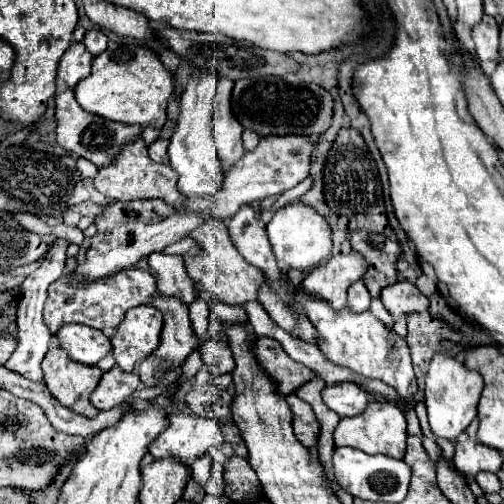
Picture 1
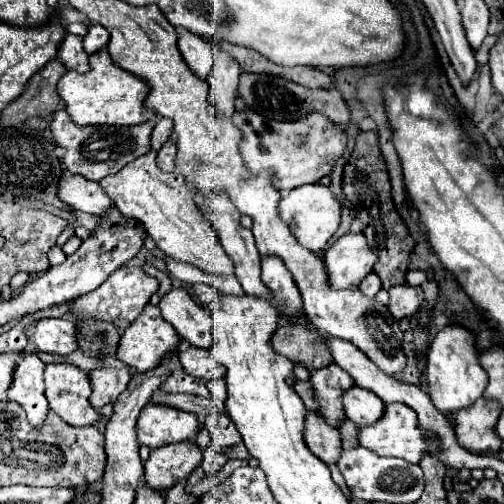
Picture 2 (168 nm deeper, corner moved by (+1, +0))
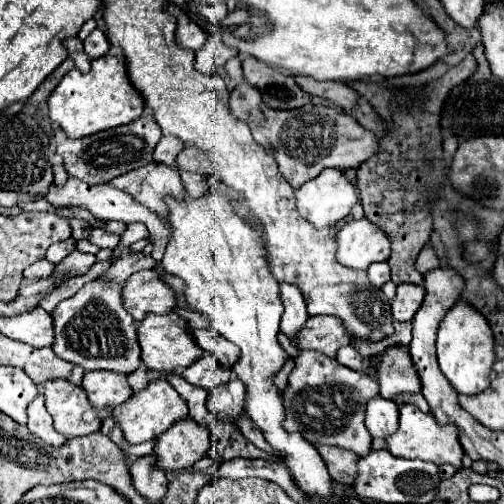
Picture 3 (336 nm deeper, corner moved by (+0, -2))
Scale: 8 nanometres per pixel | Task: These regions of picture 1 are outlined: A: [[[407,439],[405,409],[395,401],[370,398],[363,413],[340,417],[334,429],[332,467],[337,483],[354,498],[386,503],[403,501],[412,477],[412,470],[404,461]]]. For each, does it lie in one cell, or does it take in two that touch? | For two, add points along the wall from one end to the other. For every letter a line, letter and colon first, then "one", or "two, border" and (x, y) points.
A: two, border (335, 448), (344, 445), (353, 446), (369, 454), (379, 453), (403, 460)

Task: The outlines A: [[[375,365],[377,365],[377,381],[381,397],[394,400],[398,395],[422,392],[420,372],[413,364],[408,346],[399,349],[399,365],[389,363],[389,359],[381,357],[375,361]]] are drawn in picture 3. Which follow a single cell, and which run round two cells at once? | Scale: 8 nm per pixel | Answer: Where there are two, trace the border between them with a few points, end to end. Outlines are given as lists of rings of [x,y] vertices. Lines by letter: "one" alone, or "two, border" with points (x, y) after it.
A: one

